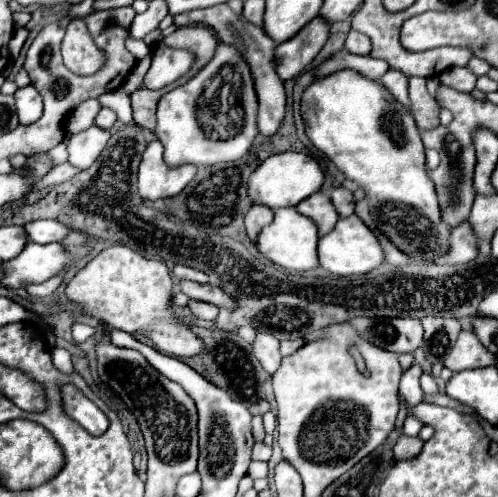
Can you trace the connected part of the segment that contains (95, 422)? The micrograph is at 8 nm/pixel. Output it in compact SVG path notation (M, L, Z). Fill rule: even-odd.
M62 384L62 386L60 386L60 394L62 394L64 412L66 412L72 420L76 420L88 434L100 436L102 432L106 432L106 428L108 428L108 418L106 418L104 412L102 412L92 400L88 400L74 384Z

